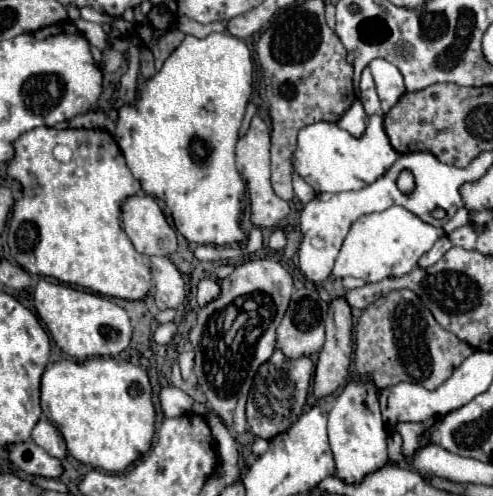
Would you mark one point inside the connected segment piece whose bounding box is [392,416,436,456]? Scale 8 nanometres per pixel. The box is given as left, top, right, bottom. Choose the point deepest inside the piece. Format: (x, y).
(412, 433)

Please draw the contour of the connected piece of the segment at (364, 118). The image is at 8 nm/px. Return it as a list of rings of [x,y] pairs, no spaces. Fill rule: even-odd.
[[[356,100],[352,104],[352,108],[348,112],[344,112],[344,116],[338,120],[338,126],[342,130],[348,130],[356,138],[360,138],[366,132],[366,124],[368,124],[368,114],[364,112],[360,100]]]

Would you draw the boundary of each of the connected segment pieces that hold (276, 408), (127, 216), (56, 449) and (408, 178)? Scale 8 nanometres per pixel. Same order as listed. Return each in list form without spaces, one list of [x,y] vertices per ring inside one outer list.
[[[278,350],[272,354],[272,358],[266,364],[260,366],[246,406],[248,426],[254,436],[272,440],[276,434],[284,432],[286,428],[290,428],[290,424],[294,424],[294,420],[302,414],[312,372],[314,372],[314,364],[308,356],[302,356],[298,360],[286,360],[286,356],[282,356],[282,352]]]
[[[148,194],[130,196],[122,204],[122,228],[142,254],[168,256],[178,248],[176,232],[166,222],[156,200]]]
[[[40,418],[38,424],[34,426],[32,430],[32,440],[44,448],[50,456],[54,458],[64,458],[66,456],[66,444],[64,444],[64,438],[60,436],[60,432],[46,420],[46,418]]]
[[[408,170],[402,171],[398,177],[397,186],[400,192],[404,192],[404,194],[412,192],[415,187],[415,181],[412,173]]]

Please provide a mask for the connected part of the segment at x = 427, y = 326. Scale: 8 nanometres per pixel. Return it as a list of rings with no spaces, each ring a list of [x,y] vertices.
[[[394,290],[362,312],[356,324],[354,378],[370,378],[378,390],[398,382],[414,382],[428,390],[444,384],[474,348],[444,330],[412,290]]]

